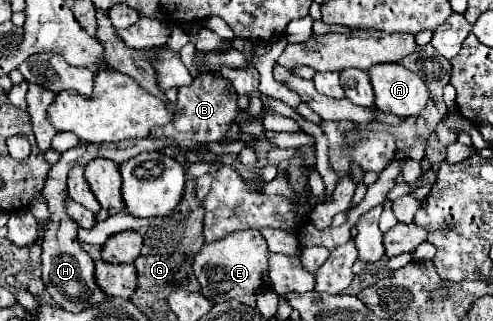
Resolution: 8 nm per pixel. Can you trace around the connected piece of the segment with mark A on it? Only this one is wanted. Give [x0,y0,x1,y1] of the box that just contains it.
[369,64,427,116]

